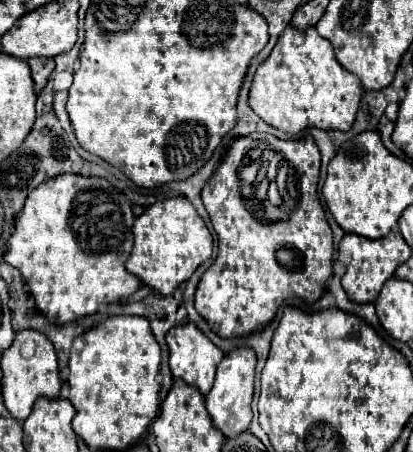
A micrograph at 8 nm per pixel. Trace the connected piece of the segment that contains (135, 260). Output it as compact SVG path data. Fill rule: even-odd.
M167 198L149 206L139 218L135 218L133 236L135 244L127 260L127 270L163 296L173 294L175 288L187 282L197 266L213 254L211 232L201 216L197 216L193 204L185 198Z

